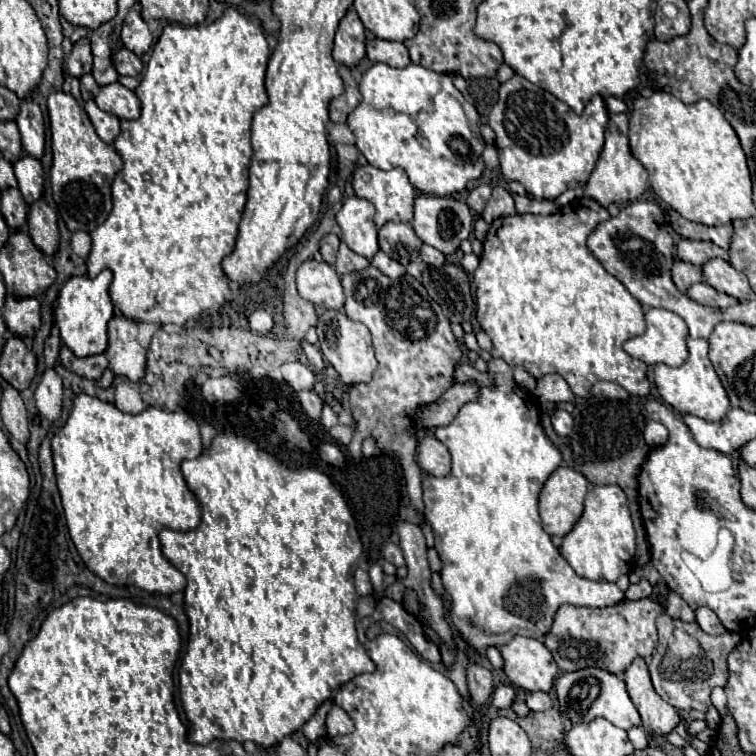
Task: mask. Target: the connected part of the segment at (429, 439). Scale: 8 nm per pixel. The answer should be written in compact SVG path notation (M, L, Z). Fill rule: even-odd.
M427 432L417 446L417 464L433 476L445 476L451 470L449 448L443 442L437 442L433 432Z

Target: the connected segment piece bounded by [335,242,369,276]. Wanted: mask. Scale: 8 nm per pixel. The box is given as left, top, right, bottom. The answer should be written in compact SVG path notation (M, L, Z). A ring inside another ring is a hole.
M343 242L339 246L339 252L337 252L337 262L335 262L335 270L339 276L345 276L345 274L351 274L351 272L357 272L357 270L363 270L365 266L369 266L369 260L351 252Z

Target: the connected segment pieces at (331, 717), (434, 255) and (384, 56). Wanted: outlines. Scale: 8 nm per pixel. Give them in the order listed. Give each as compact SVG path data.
M333 704L331 710L329 710L329 714L327 714L327 732L329 732L331 738L353 732L353 720L337 704Z
M423 244L423 248L421 248L421 260L423 260L425 264L429 264L429 266L443 266L445 254L439 252L439 250L433 248L433 246Z
M371 38L367 42L367 58L371 62L385 62L395 68L405 68L411 62L403 42L389 42L381 38Z

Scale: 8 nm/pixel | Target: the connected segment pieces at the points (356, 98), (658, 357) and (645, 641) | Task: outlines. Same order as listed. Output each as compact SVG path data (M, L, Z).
M339 66L339 76L343 78L343 86L345 86L345 92L337 98L331 100L329 104L329 116L331 116L331 122L345 122L347 116L357 108L357 104L361 102L361 94L359 94L359 88L357 88L357 82L355 78L351 76L351 70L347 66Z
M649 308L645 312L647 330L643 336L631 338L623 344L623 348L633 356L647 364L667 364L681 366L687 352L687 324L681 316L673 314L665 308Z
M651 598L621 600L607 608L579 608L563 604L557 610L553 626L545 636L545 646L551 650L561 672L601 666L621 678L635 658L649 662L653 650L657 650L655 618L661 612L663 608Z

